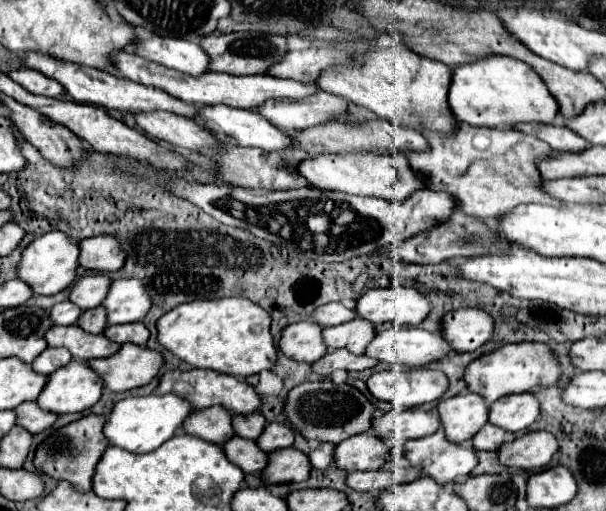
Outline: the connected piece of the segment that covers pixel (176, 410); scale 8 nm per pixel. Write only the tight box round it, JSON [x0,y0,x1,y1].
[104,393,192,453]

